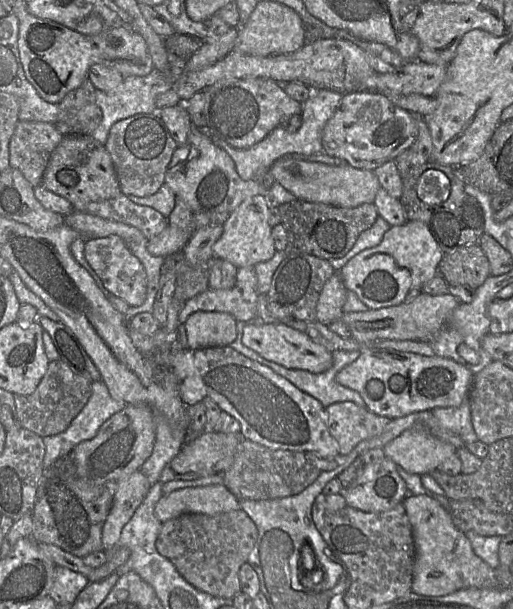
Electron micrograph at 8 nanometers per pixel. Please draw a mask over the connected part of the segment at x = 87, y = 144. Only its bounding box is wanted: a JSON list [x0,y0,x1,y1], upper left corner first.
[41,135,122,212]

